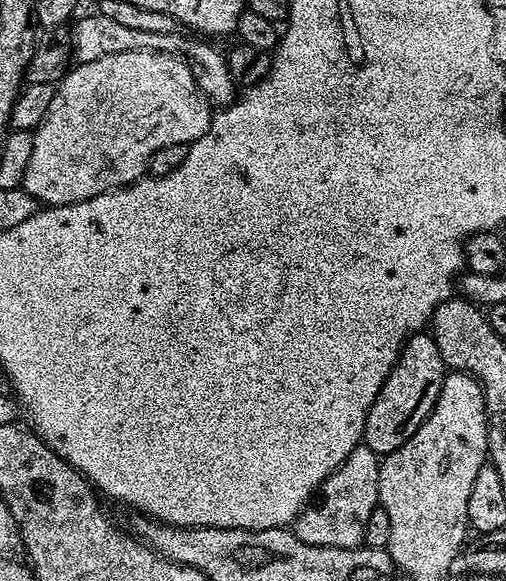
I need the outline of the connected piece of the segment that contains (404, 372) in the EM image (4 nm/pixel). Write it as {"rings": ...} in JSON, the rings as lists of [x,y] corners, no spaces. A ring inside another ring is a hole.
{"rings":[[[430,332],[412,333],[406,345],[399,352],[391,374],[385,379],[373,407],[369,407],[367,422],[363,428],[362,444],[368,445],[372,451],[386,455],[397,451],[421,427],[429,410],[435,406],[443,379],[449,370],[441,359],[441,351]]]}

